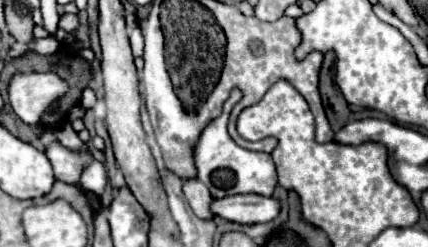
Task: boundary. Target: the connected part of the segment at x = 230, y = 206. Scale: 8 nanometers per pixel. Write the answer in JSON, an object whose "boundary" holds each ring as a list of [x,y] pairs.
{"boundary":[[[233,195],[211,201],[211,213],[243,225],[267,223],[279,215],[279,201],[261,195]]]}

